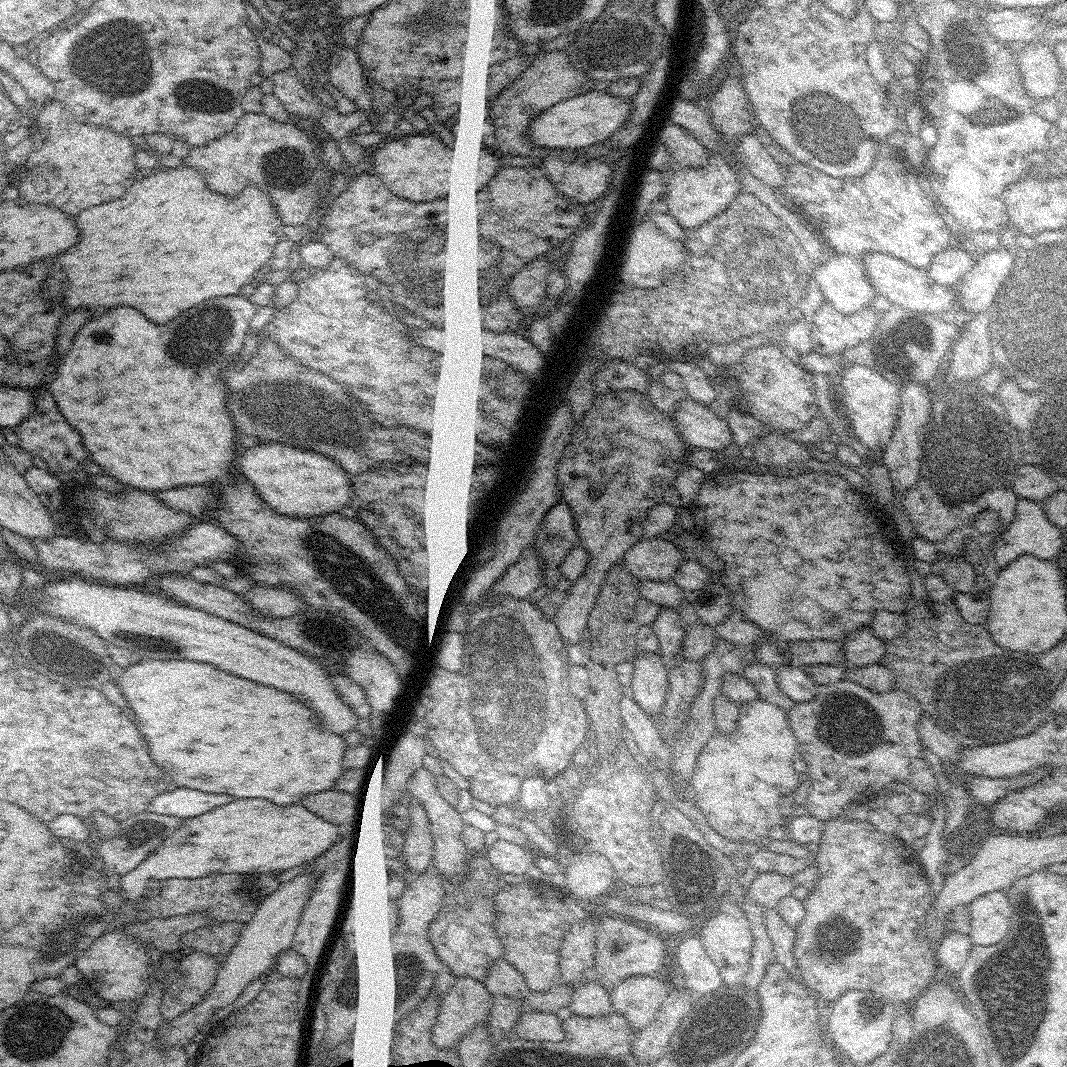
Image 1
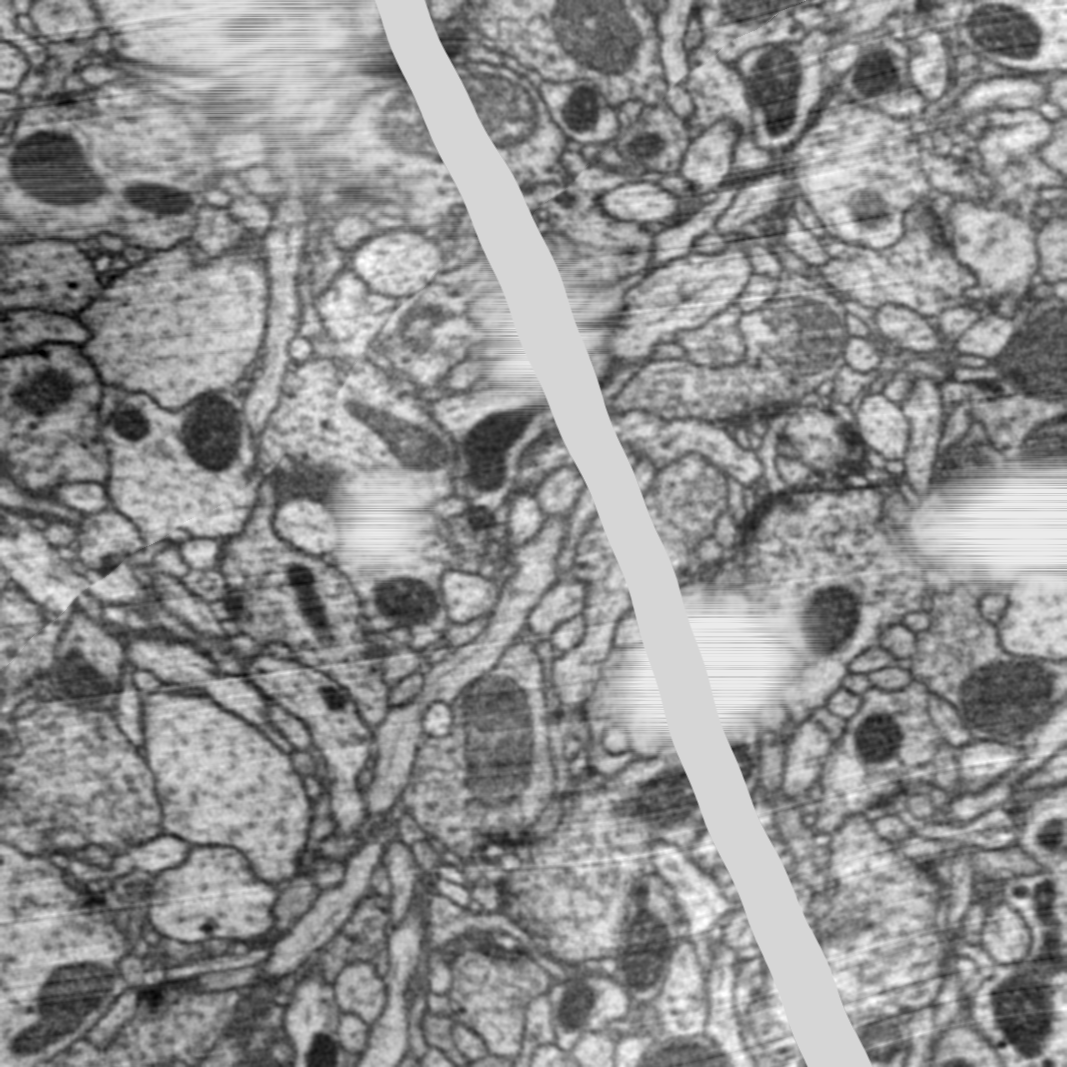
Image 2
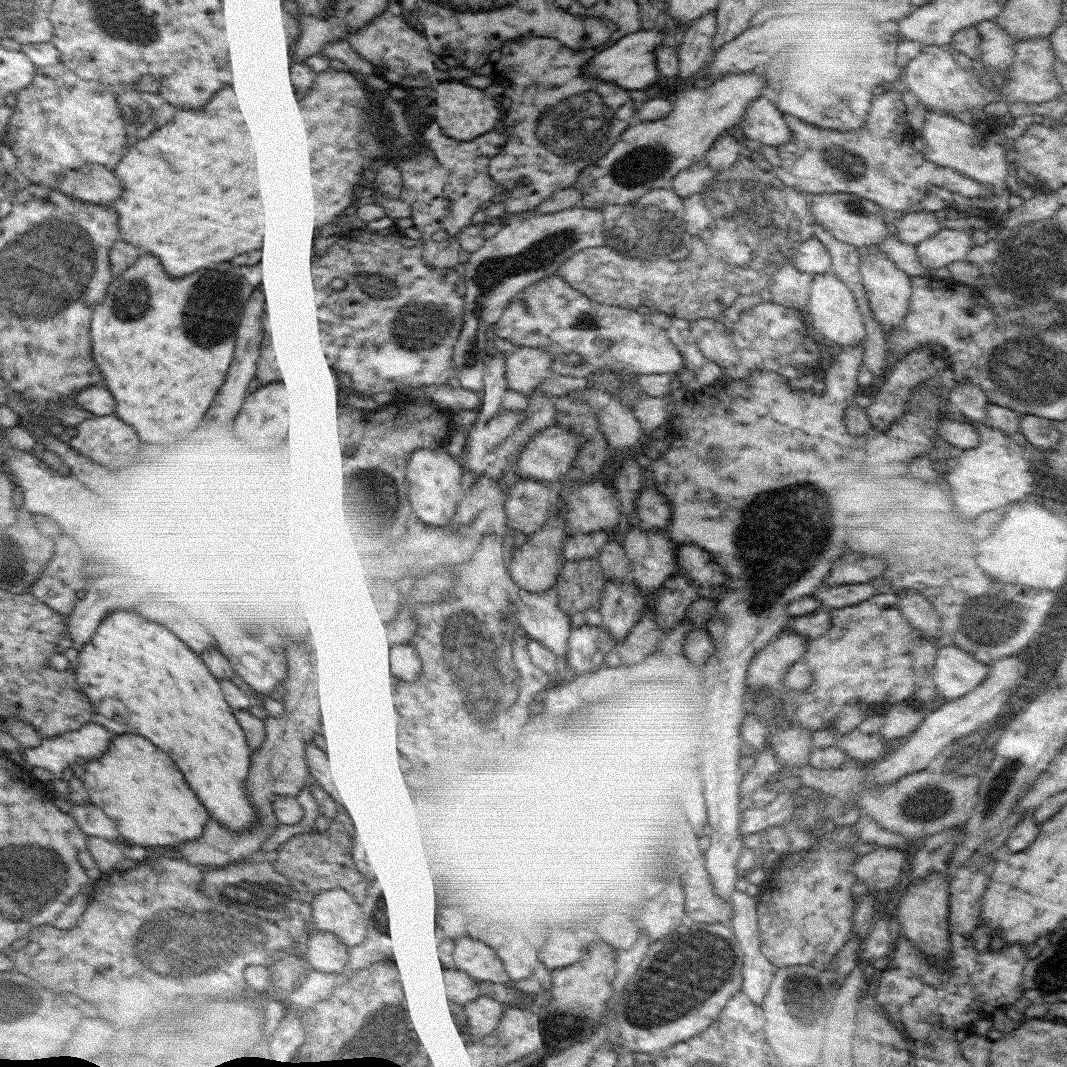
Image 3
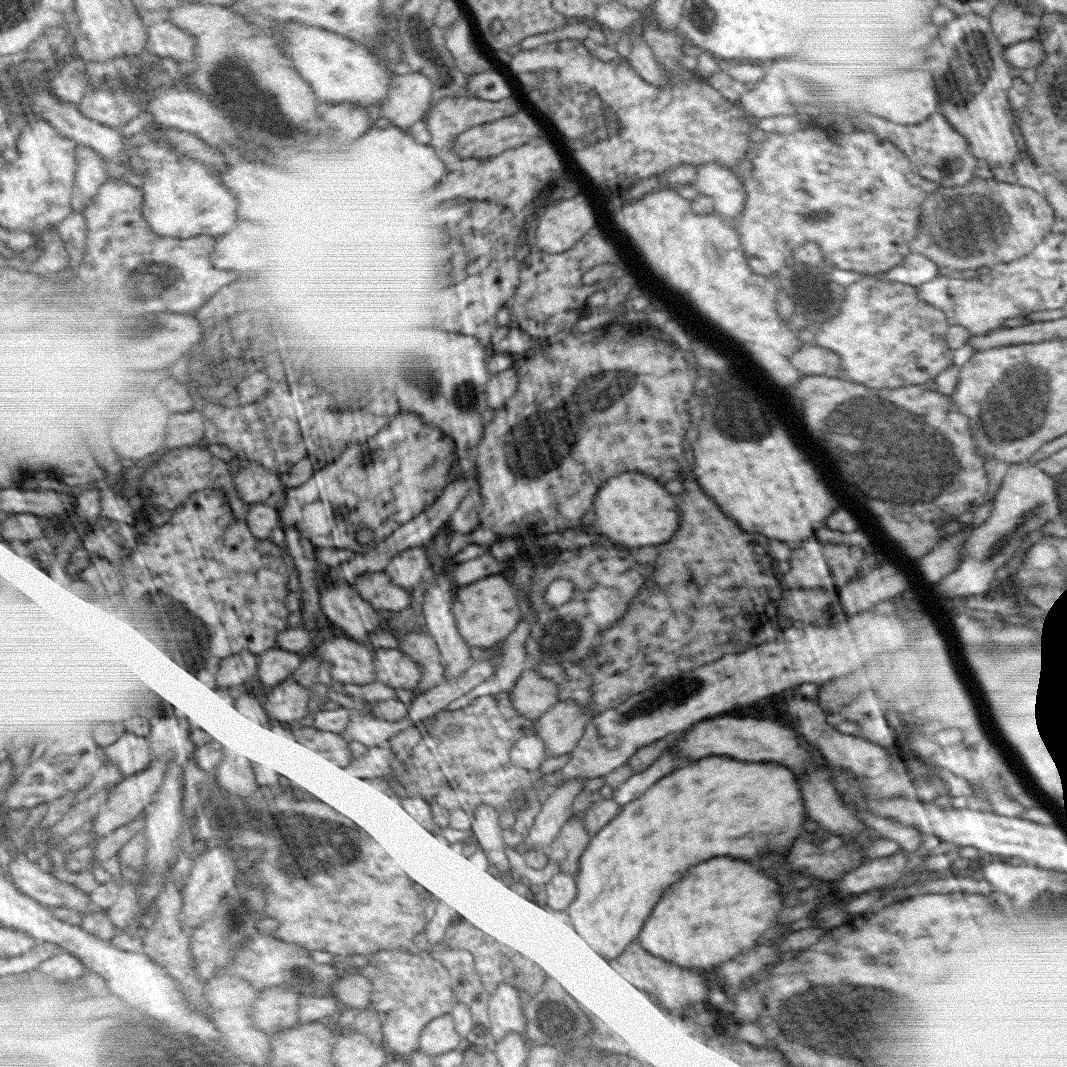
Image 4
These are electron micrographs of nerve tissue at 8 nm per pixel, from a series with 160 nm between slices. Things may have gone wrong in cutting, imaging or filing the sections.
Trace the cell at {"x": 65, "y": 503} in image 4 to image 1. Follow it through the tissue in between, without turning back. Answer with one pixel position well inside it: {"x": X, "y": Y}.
{"x": 1031, "y": 484}

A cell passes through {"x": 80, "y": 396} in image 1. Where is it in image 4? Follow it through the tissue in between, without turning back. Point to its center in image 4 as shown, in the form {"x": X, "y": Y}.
{"x": 780, "y": 447}

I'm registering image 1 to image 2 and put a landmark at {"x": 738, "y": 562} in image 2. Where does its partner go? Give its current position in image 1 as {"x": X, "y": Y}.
{"x": 687, "y": 526}

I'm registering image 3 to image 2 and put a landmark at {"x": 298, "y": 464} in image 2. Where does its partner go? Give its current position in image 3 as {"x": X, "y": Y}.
{"x": 263, "y": 358}

